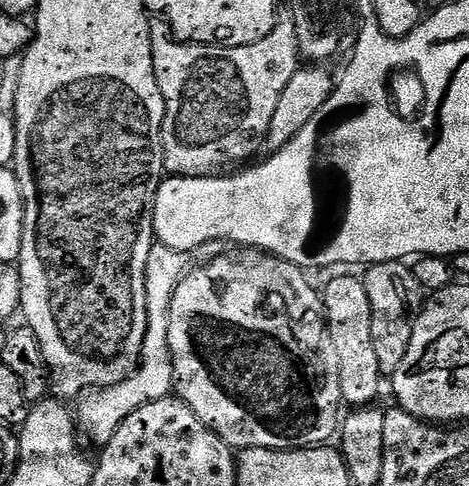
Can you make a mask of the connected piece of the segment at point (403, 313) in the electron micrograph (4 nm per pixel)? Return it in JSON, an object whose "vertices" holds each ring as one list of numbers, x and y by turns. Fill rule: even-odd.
{"vertices":[[404,262,375,263,364,272,367,298,371,300,371,341,375,341,375,357,379,357,382,376,391,377,399,369,399,361,411,345,417,315,423,306,423,292,413,275,412,266]]}

